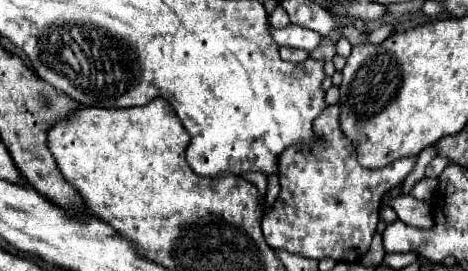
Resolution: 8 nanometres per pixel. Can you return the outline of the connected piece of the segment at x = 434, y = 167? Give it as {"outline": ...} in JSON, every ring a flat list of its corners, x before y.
{"outline":[[435,157,435,159,427,165,427,169,425,169,425,177,439,177,441,171,443,171,447,165,449,165,449,161,447,161,445,157]]}

